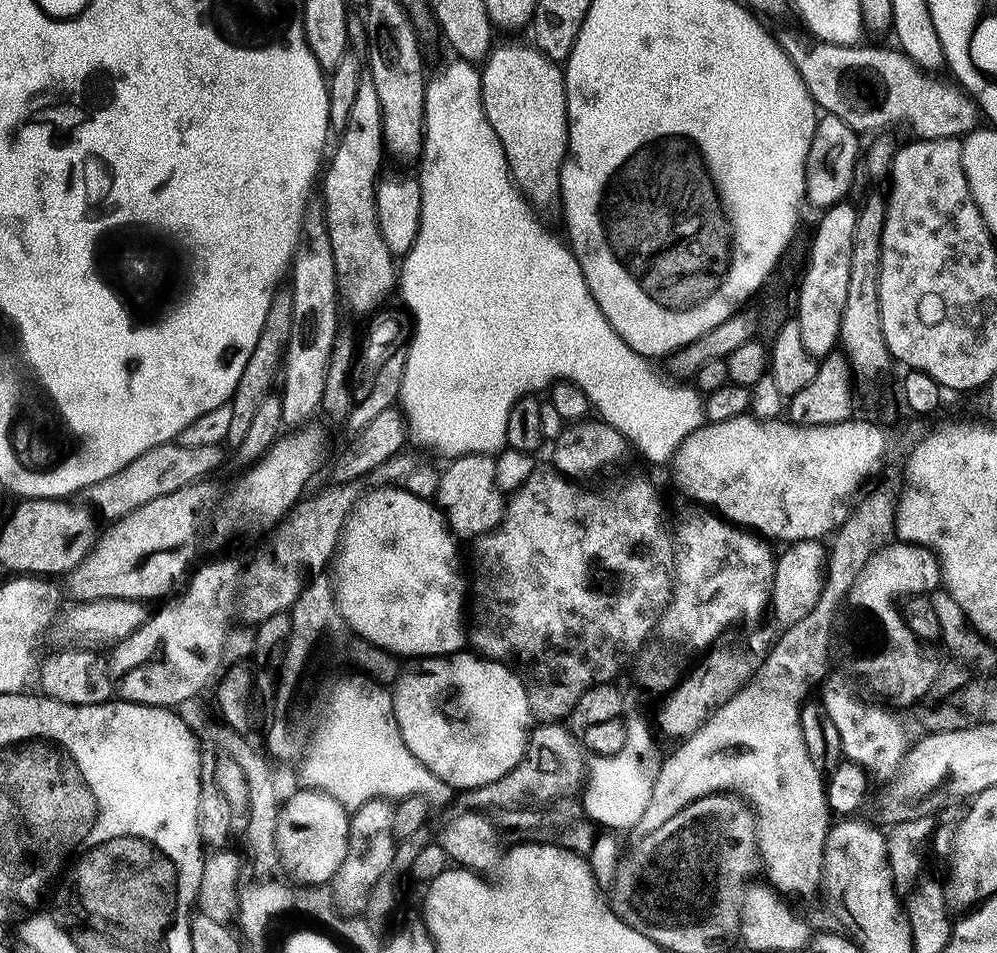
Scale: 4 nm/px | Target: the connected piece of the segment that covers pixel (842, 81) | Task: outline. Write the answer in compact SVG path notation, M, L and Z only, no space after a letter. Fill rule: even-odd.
M800 31L800 32L784 32L782 34L779 33L778 39L780 42L781 50L784 51L786 53L786 55L788 55L788 57L790 58L790 62L798 70L798 74L802 78L802 82L806 86L806 90L808 91L808 93L810 93L810 95L812 95L812 100L816 103L817 109L819 109L819 111L821 113L824 113L824 114L827 114L830 116L837 116L838 118L842 118L842 122L846 122L858 134L865 134L864 132L872 132L871 134L884 134L884 133L887 133L889 130L894 130L894 129L890 129L890 128L904 127L904 128L909 128L909 130L913 132L911 134L913 137L919 138L921 140L955 140L957 138L963 138L963 137L967 136L968 133L970 133L970 132L976 131L976 129L978 127L978 121L976 121L976 116L978 117L978 105L977 105L976 101L973 100L972 97L969 96L968 93L964 91L963 88L957 86L955 83L949 82L949 84L947 84L946 81L939 80L941 78L939 75L936 75L936 74L933 74L930 72L923 72L923 70L921 68L919 68L919 66L916 65L916 63L913 62L904 52L897 50L895 47L892 47L893 49L892 48L864 48L865 46L857 46L854 44L826 44L826 43L824 43L823 40L818 40L815 38L808 37L807 35L805 35L805 33L803 31Z

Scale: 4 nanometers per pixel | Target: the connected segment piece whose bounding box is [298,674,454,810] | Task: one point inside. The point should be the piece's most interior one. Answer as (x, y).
(357, 754)

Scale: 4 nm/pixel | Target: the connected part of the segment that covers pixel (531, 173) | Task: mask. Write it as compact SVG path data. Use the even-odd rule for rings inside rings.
M531 43L525 44L500 44L488 53L480 68L480 93L482 94L482 106L486 110L486 118L490 122L490 126L494 126L494 134L498 134L498 142L502 142L502 150L506 154L506 162L508 170L512 173L512 179L515 180L517 188L528 203L541 214L547 214L561 207L562 201L560 191L562 190L562 166L564 165L564 157L568 155L568 103L566 102L566 90L564 89L564 69L557 61L546 58Z

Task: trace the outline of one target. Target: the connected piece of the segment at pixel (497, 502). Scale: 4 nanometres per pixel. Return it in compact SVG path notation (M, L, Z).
M458 456L449 464L452 465L440 472L440 495L438 497L438 504L443 511L444 519L448 522L448 527L453 533L461 537L462 535L469 536L469 538L492 532L504 520L506 513L506 493L500 489L496 481L495 459L492 456Z

